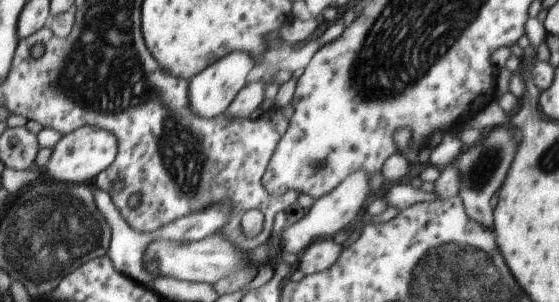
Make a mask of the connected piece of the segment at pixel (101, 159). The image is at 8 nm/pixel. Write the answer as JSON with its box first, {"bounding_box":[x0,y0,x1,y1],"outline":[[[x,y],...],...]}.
{"bounding_box":[45,125,118,184],"outline":[[[87,125],[61,135],[53,146],[51,156],[45,165],[45,172],[51,180],[65,184],[84,184],[104,171],[118,154],[118,138],[103,128]]]}

